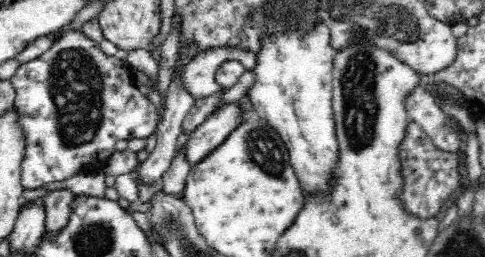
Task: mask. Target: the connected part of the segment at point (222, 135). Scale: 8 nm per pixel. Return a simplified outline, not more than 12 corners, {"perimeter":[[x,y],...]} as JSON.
{"perimeter":[[224,105],[192,131],[187,164],[203,161],[238,126]]}

